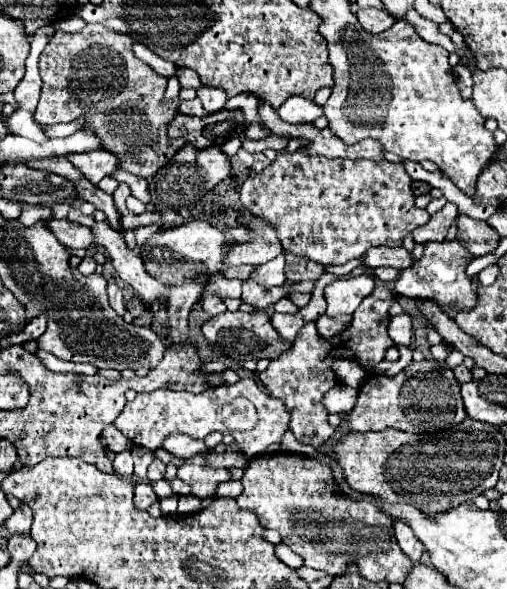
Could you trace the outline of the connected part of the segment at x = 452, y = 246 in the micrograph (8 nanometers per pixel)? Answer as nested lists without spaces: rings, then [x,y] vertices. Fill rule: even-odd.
[[[443,240],[443,242],[429,242],[419,262],[411,268],[399,270],[397,280],[393,282],[395,292],[407,298],[431,298],[439,306],[457,302],[459,310],[475,306],[477,294],[471,288],[471,278],[465,276],[465,266],[473,260],[473,256],[457,242],[457,240]]]

